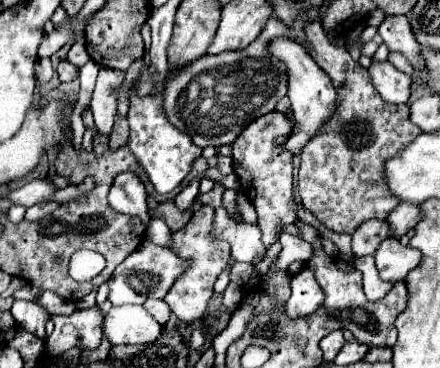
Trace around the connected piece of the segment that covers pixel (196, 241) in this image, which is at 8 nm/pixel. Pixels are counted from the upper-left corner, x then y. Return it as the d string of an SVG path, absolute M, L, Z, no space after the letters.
M203 205L199 211L193 213L191 221L181 229L171 233L171 251L175 251L181 259L189 261L189 267L185 269L185 275L181 275L181 279L177 279L177 283L173 283L173 287L169 289L169 293L165 295L165 303L169 303L171 313L177 315L179 321L191 323L197 321L205 315L207 309L207 301L213 293L213 283L217 279L217 275L227 267L227 261L231 257L231 247L227 241L217 241L213 239L213 217L215 217L215 209Z

